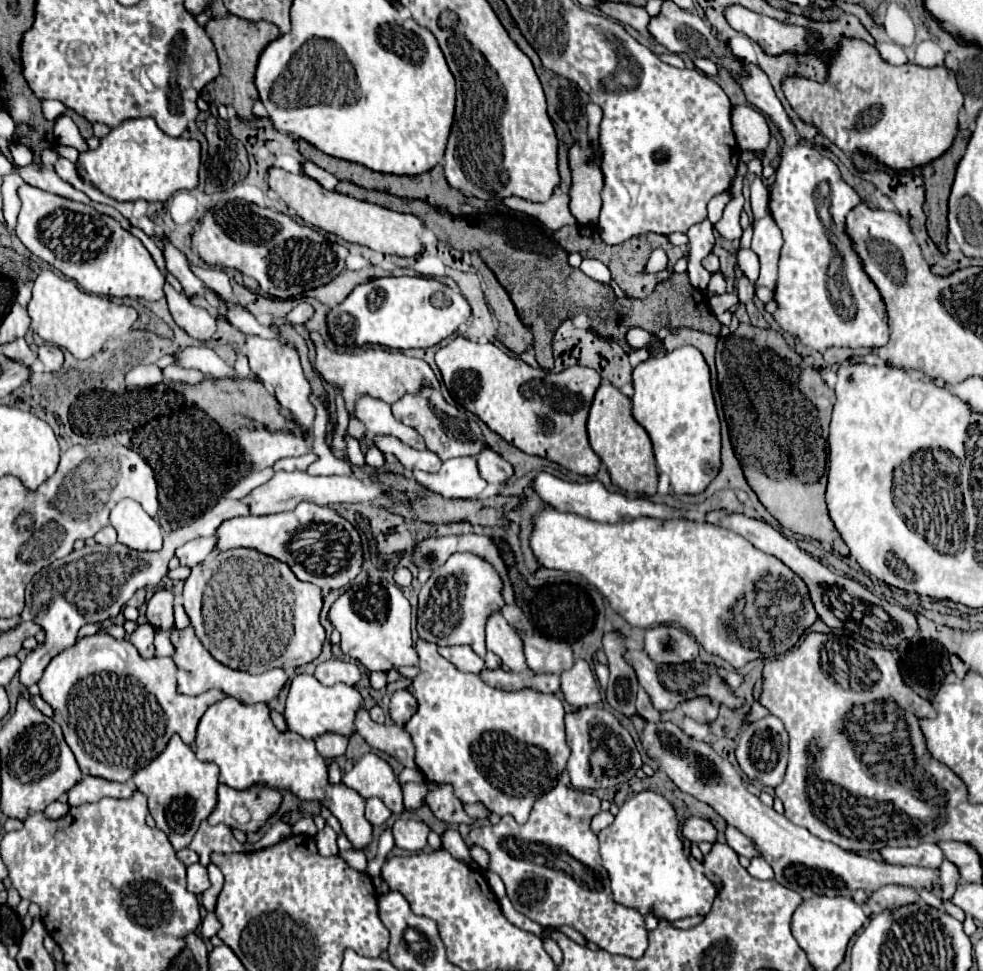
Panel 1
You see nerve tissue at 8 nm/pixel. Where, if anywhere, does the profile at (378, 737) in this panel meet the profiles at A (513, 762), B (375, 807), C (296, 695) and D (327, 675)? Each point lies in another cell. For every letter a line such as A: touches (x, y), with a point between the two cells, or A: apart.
A: touches (413, 745)
B: apart
C: touches (354, 720)
D: apart

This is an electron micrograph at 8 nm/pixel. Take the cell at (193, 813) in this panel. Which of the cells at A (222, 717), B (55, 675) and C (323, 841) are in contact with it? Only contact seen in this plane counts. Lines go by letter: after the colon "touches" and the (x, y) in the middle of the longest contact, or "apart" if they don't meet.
A: touches (210, 762)
B: touches (161, 752)
C: apart

